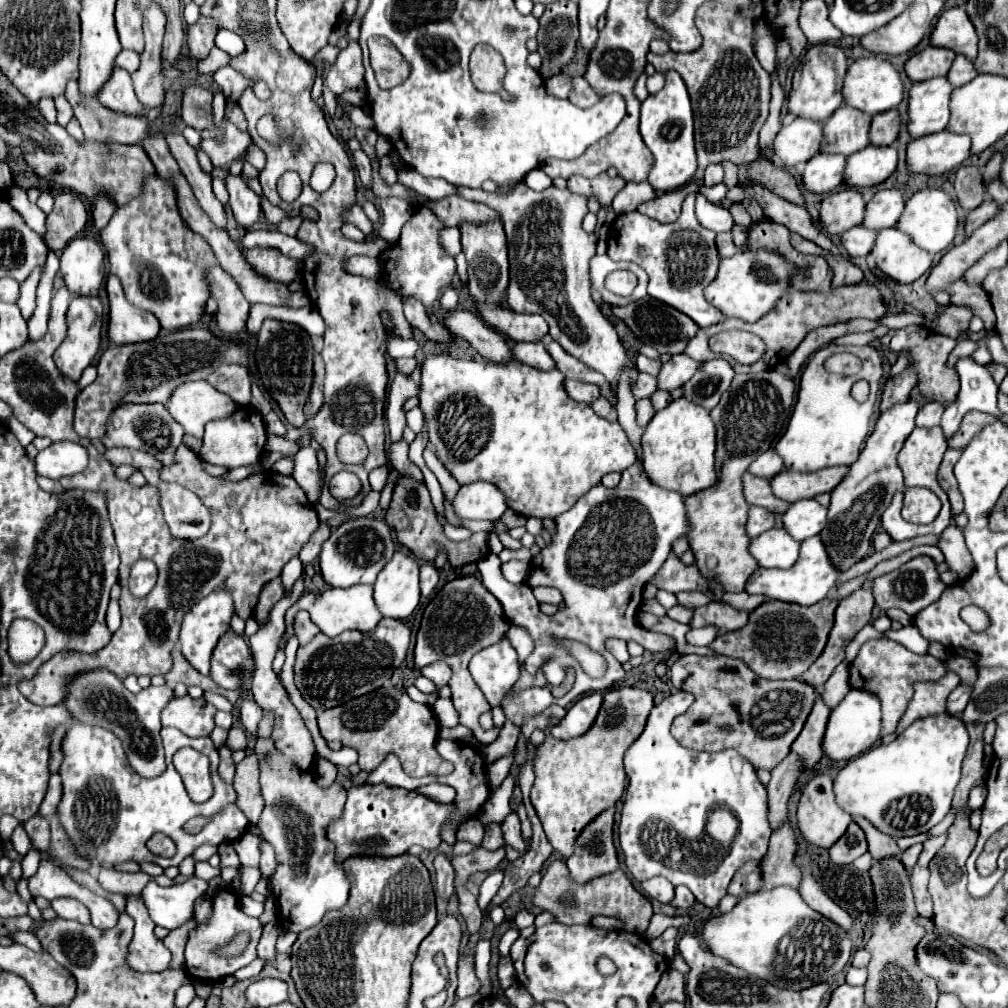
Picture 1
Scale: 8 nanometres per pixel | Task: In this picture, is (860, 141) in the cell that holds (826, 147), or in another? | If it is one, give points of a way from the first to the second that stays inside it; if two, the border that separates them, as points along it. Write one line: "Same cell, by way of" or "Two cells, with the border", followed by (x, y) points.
Same cell, by way of (843, 146)

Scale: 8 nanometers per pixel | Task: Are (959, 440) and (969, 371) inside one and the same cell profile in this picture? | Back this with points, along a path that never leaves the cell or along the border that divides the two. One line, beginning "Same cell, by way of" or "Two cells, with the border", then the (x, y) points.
Two cells, with the border (946, 441), (952, 438), (953, 434), (957, 433), (962, 419), (968, 411), (978, 410), (999, 418)

